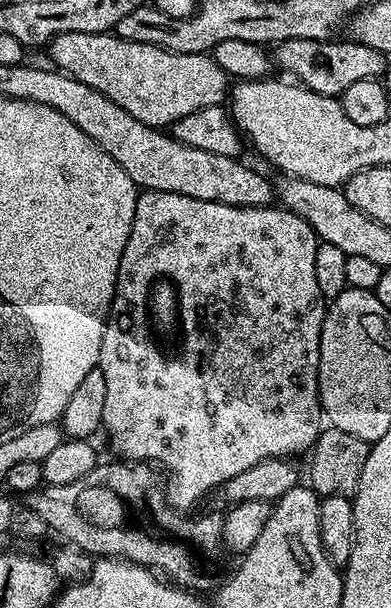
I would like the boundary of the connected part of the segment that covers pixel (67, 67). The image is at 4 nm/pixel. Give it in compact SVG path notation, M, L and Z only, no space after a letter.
M114 32L59 34L52 39L46 53L52 57L51 65L55 69L102 92L102 96L110 96L118 108L126 108L134 120L142 120L147 126L171 127L182 116L190 116L190 112L221 105L230 94L228 73L211 53L175 54L154 44L122 40Z

